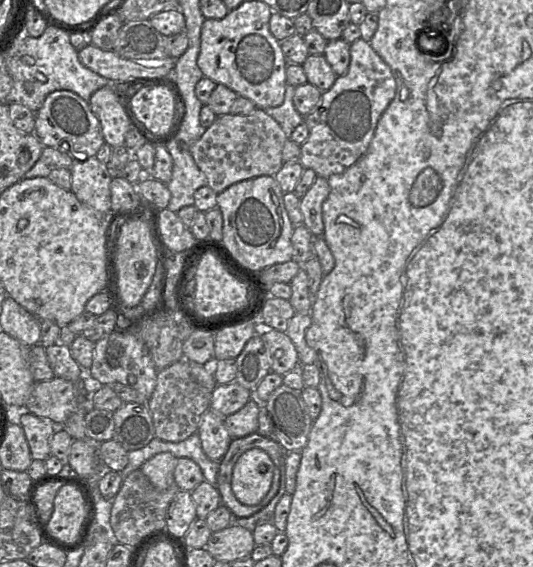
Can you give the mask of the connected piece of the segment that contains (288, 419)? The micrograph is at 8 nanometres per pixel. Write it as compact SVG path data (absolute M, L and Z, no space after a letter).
M282 384L262 404L270 416L272 437L285 451L301 451L314 421L305 407L302 390Z

